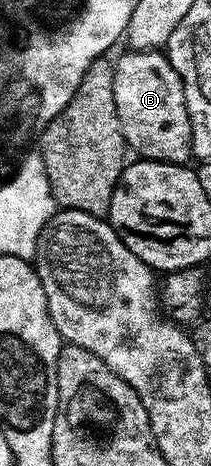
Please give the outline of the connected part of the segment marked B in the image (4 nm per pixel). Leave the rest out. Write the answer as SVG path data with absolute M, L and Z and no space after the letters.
M161 51L126 52L113 65L114 102L125 145L147 161L187 163L193 155L192 129L181 77Z

